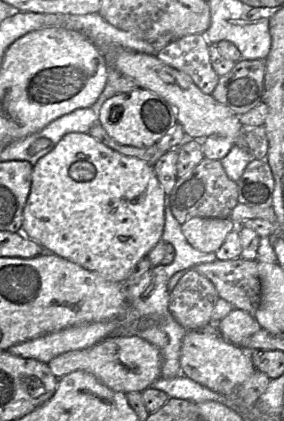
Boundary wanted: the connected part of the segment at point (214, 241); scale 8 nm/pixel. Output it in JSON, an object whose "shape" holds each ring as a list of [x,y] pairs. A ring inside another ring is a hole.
{"shape":[[[192,218],[181,225],[187,242],[194,249],[203,253],[215,253],[222,246],[228,234],[236,228],[237,224],[230,218]]]}

